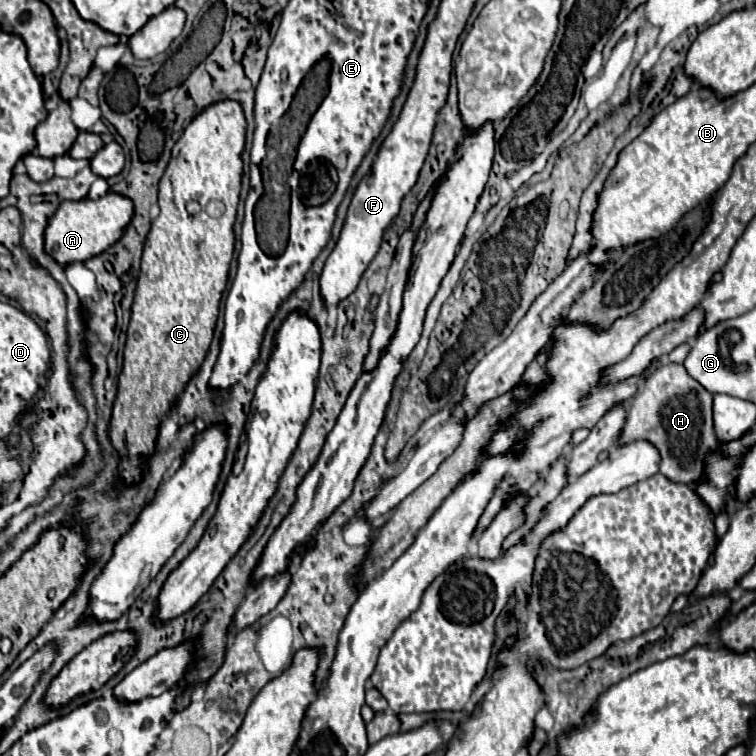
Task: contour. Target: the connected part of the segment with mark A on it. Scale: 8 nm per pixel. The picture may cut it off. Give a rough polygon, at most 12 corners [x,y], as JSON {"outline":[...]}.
{"outline":[[127,196],[65,200],[47,252],[63,266],[113,246],[133,216]]}

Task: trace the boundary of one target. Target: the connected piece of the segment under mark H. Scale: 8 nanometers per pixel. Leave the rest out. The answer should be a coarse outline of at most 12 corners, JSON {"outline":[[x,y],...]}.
{"outline":[[663,358],[617,444],[651,442],[659,472],[697,486],[717,450],[711,408]]}

